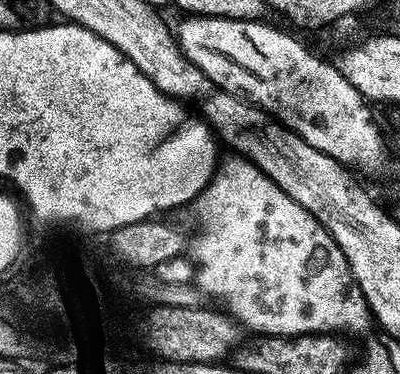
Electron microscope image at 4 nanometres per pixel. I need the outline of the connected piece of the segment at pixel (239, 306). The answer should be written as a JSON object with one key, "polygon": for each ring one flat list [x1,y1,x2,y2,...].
{"polygon":[[233,158,219,162,210,184,192,204,194,240,191,243,189,240,188,251,191,251,196,284,202,295,219,299,221,306,243,328,251,327,259,336,364,334,370,323,372,327,370,307,326,224,316,221,304,205,292,201,255,163]]}

